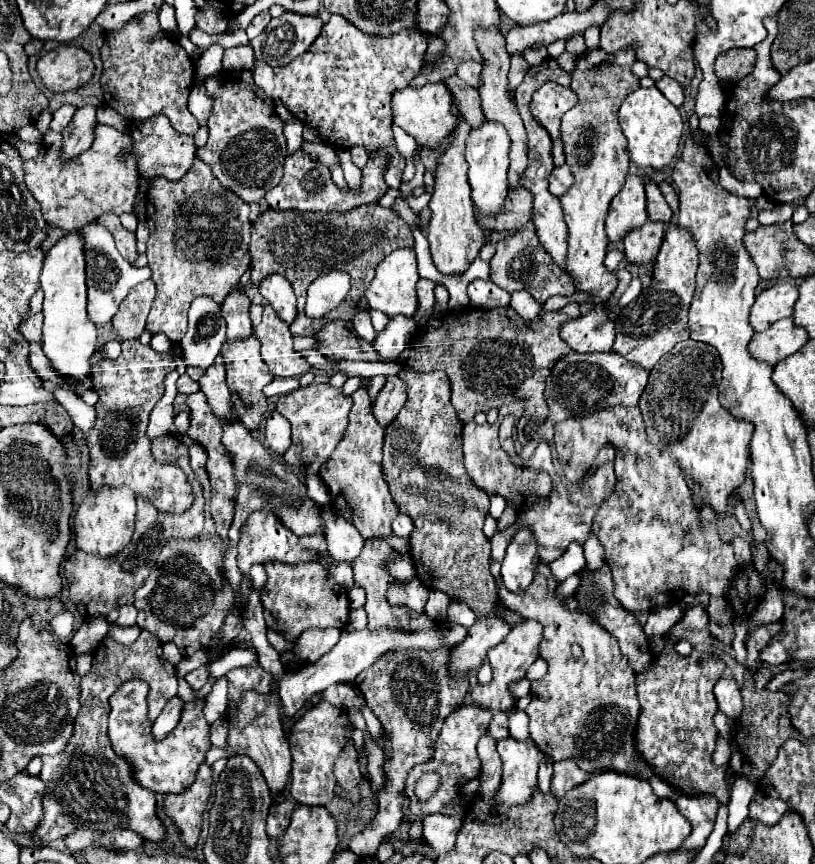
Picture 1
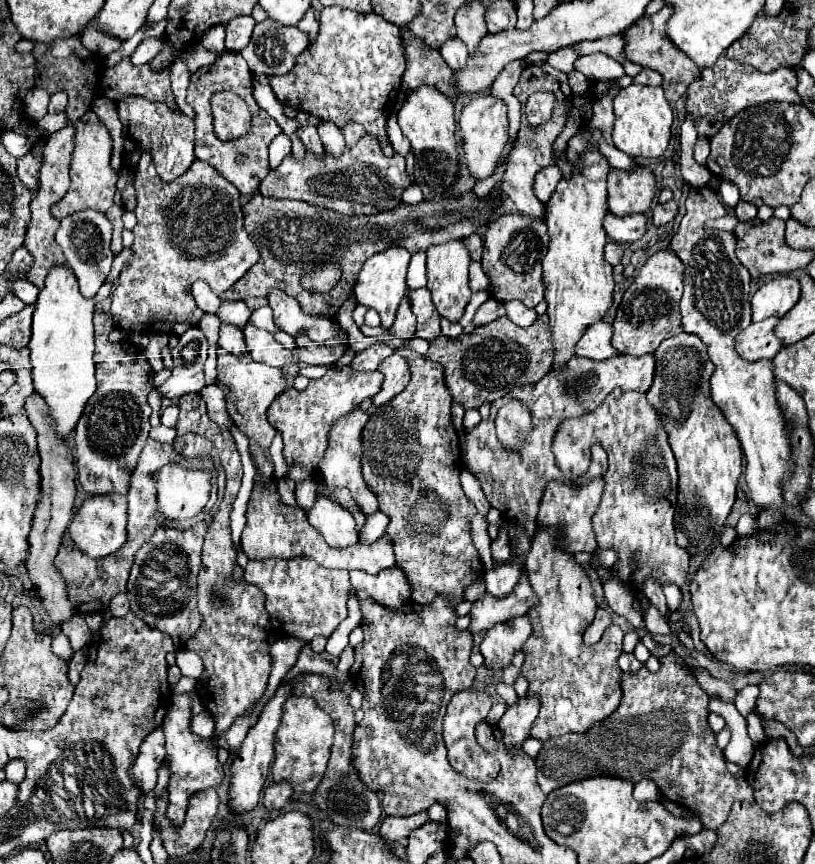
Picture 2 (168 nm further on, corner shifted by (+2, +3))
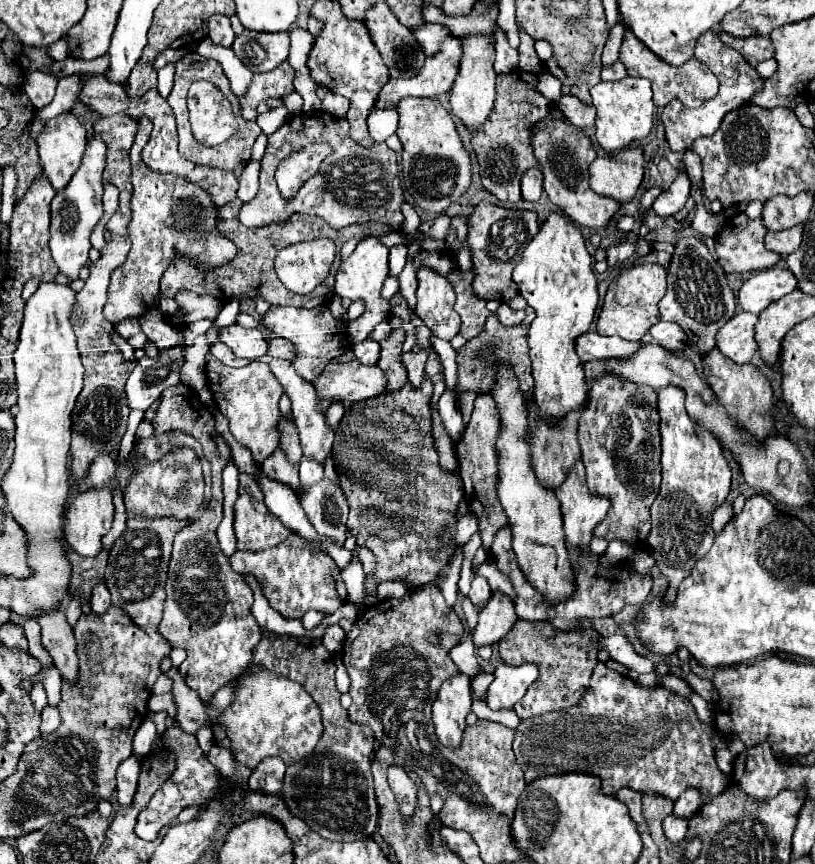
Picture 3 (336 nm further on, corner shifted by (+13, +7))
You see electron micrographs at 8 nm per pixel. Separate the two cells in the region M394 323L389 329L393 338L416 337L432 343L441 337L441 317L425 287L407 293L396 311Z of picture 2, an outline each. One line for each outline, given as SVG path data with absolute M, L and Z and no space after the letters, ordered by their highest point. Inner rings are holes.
M427 288L410 291L407 298L410 301L410 309L416 316L415 337L430 343L441 337L441 317Z
M407 297L401 300L400 307L396 311L394 323L389 329L393 338L410 340L410 338L415 337L416 316L410 309L410 301Z

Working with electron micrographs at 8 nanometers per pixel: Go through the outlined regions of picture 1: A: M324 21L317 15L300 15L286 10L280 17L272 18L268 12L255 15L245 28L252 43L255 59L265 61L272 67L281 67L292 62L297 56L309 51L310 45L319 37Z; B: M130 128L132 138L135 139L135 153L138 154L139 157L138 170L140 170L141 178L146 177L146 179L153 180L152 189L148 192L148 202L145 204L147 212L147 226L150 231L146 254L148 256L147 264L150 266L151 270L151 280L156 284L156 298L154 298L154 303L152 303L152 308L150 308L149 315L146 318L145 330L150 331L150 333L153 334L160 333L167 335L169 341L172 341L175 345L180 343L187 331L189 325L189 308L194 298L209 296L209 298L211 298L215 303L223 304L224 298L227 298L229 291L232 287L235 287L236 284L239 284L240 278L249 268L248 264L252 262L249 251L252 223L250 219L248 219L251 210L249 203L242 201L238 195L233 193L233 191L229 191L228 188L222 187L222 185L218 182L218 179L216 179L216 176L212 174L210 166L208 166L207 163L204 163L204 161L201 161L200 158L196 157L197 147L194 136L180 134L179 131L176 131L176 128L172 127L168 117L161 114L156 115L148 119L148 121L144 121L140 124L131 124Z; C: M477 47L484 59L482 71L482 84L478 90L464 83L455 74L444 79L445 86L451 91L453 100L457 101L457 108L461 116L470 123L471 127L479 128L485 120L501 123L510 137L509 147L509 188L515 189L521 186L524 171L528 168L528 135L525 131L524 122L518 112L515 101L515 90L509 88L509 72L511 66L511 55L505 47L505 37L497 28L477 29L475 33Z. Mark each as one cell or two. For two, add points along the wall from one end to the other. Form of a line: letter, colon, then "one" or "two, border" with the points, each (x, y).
A: two, border (273, 18), (262, 30), (251, 39)
B: two, border (196, 157), (188, 170), (177, 180), (170, 180), (162, 176), (156, 177), (153, 180)
C: two, border (478, 90), (480, 106), (485, 119)

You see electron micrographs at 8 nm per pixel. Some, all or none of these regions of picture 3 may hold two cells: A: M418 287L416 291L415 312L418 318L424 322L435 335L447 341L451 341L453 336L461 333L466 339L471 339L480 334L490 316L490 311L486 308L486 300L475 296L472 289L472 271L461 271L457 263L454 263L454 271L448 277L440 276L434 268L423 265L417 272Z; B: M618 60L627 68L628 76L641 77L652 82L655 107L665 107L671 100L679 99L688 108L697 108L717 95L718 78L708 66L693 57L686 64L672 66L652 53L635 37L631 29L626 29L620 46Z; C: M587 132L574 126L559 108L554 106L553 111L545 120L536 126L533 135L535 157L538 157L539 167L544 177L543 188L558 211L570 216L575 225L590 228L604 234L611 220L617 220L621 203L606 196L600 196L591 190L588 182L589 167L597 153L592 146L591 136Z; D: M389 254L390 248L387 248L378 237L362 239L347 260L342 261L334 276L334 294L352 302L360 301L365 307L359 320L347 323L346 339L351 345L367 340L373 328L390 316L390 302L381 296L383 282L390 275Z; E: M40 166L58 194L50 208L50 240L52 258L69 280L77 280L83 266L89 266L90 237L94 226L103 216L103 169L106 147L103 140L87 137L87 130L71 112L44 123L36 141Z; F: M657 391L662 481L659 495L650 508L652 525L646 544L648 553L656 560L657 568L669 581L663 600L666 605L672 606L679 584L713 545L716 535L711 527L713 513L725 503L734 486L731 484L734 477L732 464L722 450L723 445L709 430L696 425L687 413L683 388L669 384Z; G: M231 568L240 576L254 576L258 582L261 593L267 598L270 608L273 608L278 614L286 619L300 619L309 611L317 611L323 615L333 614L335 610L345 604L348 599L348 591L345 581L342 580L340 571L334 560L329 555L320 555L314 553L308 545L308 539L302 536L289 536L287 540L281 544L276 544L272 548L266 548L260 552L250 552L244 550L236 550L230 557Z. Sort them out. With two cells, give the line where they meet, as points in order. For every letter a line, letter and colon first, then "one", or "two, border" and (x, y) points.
A: two, border (448, 277), (448, 281), (455, 292), (453, 308), (460, 319), (460, 332)
B: one
C: one
D: one
E: two, border (89, 139), (80, 165), (66, 186), (57, 192)
F: one
G: one

